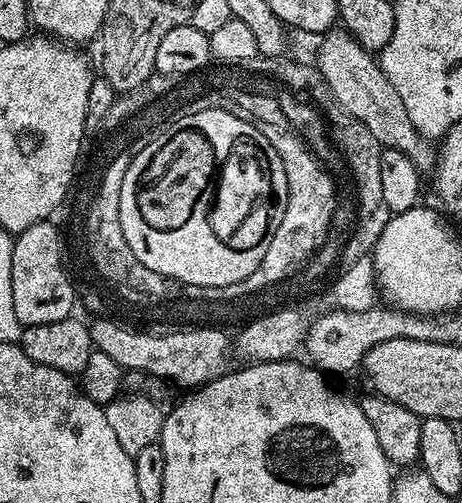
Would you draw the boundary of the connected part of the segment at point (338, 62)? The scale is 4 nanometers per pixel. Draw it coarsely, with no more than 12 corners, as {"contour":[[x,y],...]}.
{"contour":[[324,33],[315,68],[331,100],[384,149],[435,170],[373,50]]}

